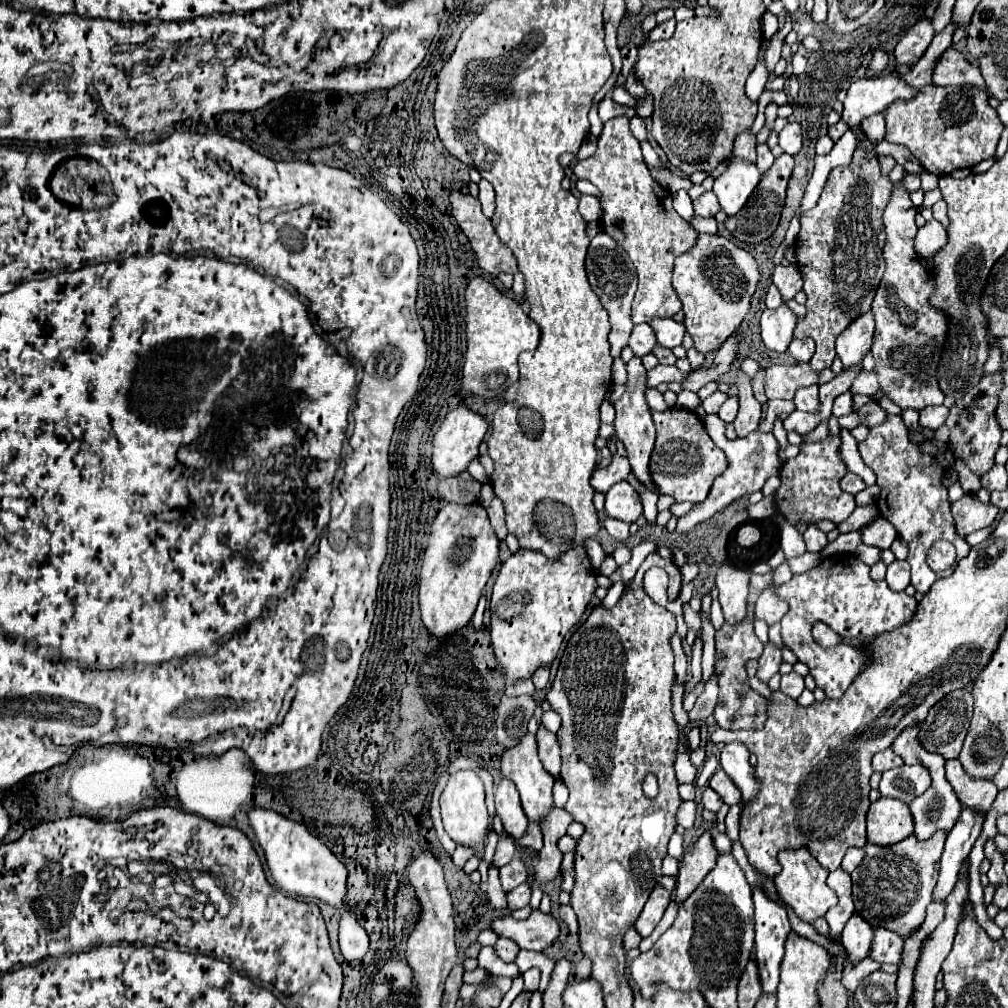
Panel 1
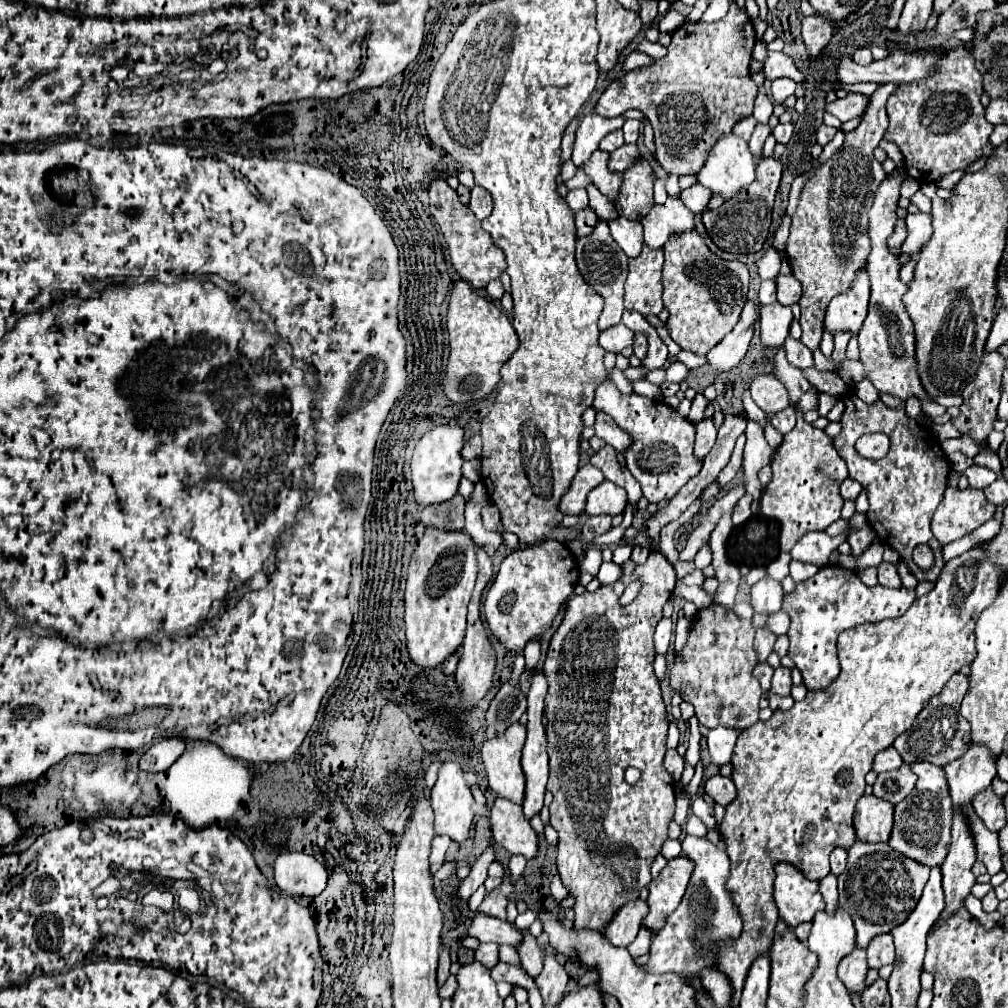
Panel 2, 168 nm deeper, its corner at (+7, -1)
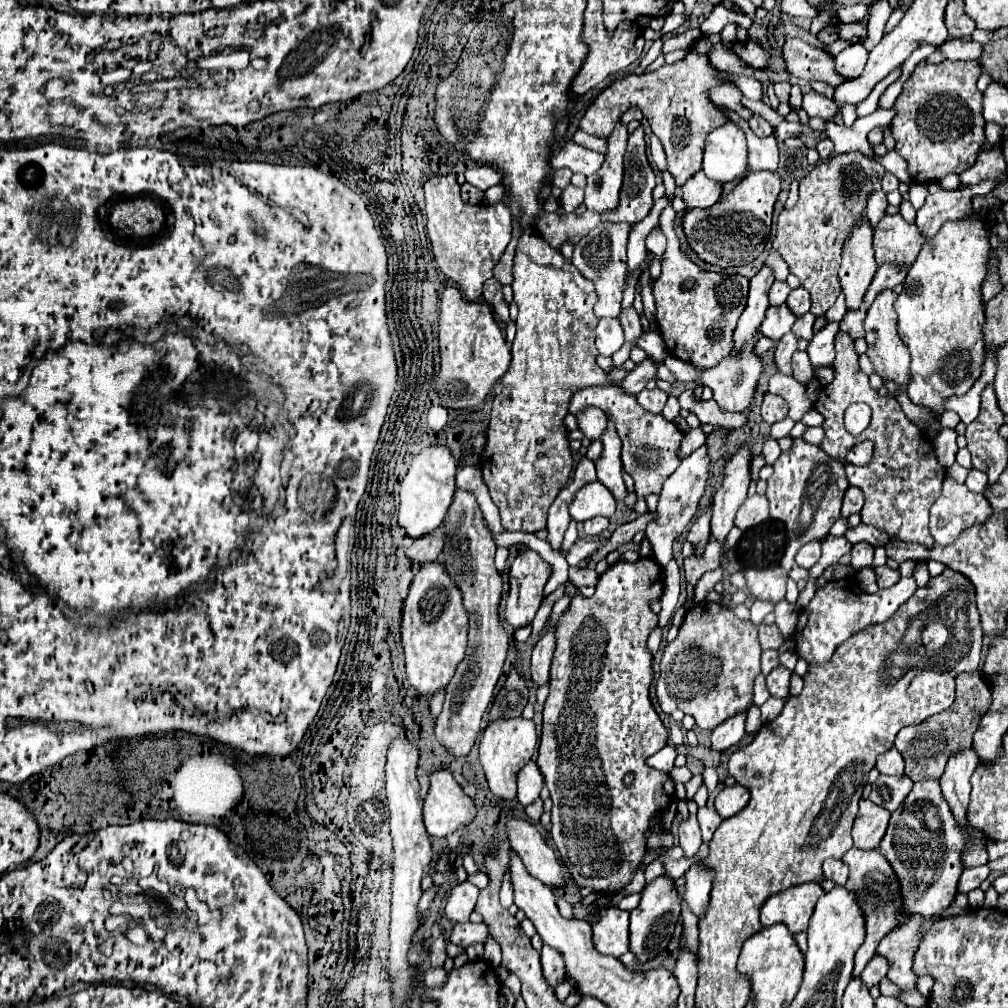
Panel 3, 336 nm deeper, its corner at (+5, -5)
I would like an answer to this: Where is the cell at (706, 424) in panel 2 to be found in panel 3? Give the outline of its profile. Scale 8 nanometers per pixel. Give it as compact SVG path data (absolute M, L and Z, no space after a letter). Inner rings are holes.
M702 444L698 450L694 450L688 458L682 460L682 464L676 468L676 472L664 482L664 488L660 492L660 502L658 502L658 520L650 522L646 528L646 536L652 542L654 558L660 566L666 566L672 560L672 544L674 540L686 530L688 522L698 510L698 502L706 490L708 482L708 472L710 472L710 458L708 458L708 448Z

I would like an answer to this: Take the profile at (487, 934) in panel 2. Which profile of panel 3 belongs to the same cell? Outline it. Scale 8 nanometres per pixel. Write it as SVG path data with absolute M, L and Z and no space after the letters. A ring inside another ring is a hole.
M464 922L464 924L454 924L450 942L468 948L470 944L476 944L476 942L484 944L488 938L490 938L490 932L488 932L488 926L484 922L480 922L480 924Z

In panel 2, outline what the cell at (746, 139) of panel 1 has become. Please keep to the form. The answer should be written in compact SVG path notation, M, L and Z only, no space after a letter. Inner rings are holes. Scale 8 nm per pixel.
M750 114L750 116L744 116L742 120L738 120L738 124L734 126L734 134L736 136L740 136L740 138L744 138L744 140L750 140L750 136L752 136L752 132L754 132L754 126L756 126L756 118Z

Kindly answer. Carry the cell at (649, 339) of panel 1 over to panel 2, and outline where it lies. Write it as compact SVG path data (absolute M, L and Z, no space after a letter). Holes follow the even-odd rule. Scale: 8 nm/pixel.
M620 322L620 324L616 324L614 328L606 328L606 330L600 332L598 344L600 344L606 352L618 354L618 352L622 352L622 348L632 346L632 340L634 340L634 332Z

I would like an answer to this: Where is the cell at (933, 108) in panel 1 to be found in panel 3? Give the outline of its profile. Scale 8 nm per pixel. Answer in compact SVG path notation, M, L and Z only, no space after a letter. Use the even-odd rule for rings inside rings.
M976 60L940 64L920 62L912 76L904 82L894 102L896 116L890 124L896 140L896 152L908 162L908 172L918 184L932 184L946 174L962 174L976 162L976 154L984 146L982 94L976 88L980 78Z

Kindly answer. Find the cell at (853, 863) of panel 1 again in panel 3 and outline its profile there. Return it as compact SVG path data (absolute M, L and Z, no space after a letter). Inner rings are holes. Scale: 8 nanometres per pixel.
M830 858L830 860L824 862L824 876L826 876L828 880L844 886L844 884L846 884L846 878L848 878L848 866L846 866L842 860Z

